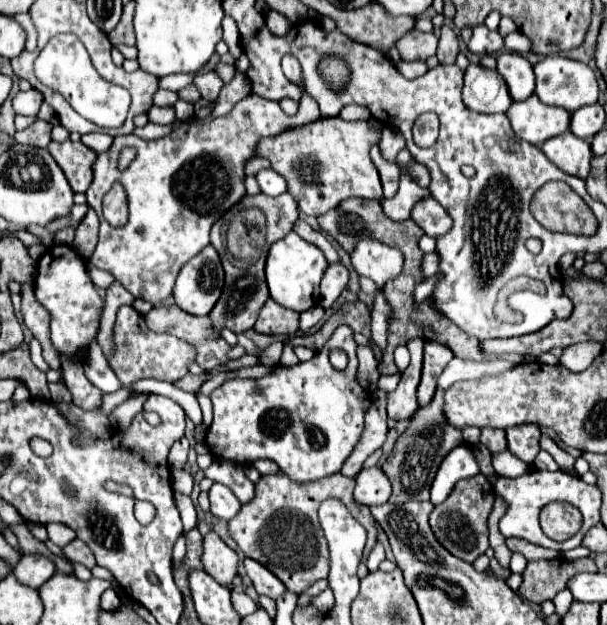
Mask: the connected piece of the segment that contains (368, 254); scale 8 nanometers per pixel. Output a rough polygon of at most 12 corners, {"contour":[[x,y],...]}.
{"contour":[[363,239],[351,253],[359,275],[381,289],[403,267],[399,249]]}

